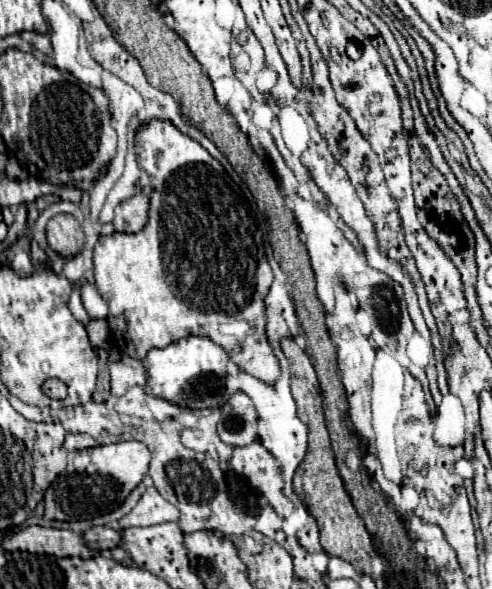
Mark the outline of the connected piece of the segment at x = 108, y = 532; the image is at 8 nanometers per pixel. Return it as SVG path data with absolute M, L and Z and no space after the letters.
M94 526L88 532L84 532L84 542L96 552L100 552L100 550L108 552L108 550L120 546L122 534L112 530L110 526Z

